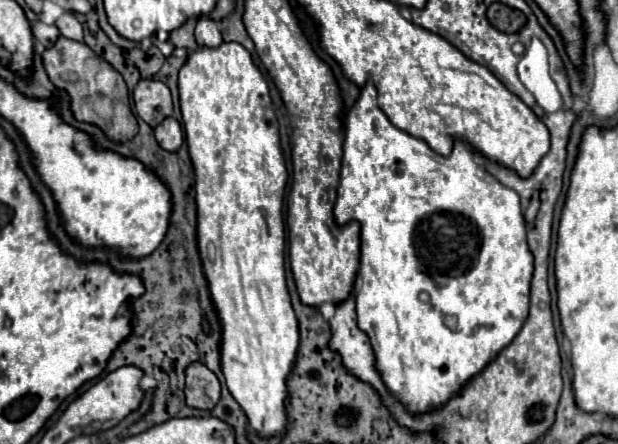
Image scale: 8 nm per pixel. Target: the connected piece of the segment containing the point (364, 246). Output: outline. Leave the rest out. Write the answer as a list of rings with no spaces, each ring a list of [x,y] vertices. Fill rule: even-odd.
[[[366,82],[366,86],[360,92],[358,102],[352,106],[346,118],[346,138],[344,138],[344,156],[342,156],[342,172],[340,172],[340,186],[338,186],[338,200],[334,204],[334,218],[338,226],[344,226],[348,222],[360,224],[360,270],[356,280],[356,314],[358,314],[358,326],[360,330],[370,338],[374,358],[376,358],[376,370],[388,388],[390,394],[398,398],[398,402],[406,408],[406,412],[422,414],[430,410],[438,410],[446,406],[460,390],[478,376],[492,360],[496,360],[498,352],[504,350],[514,336],[520,332],[528,318],[528,306],[530,306],[530,280],[534,272],[534,256],[526,242],[526,220],[522,216],[520,198],[514,190],[508,190],[502,186],[488,170],[478,166],[474,162],[474,156],[470,152],[470,146],[464,142],[456,142],[452,154],[440,156],[436,154],[422,138],[414,138],[400,128],[396,128],[388,116],[378,106],[378,92],[372,82]],[[444,316],[456,316],[456,330],[452,332],[444,324]]]

